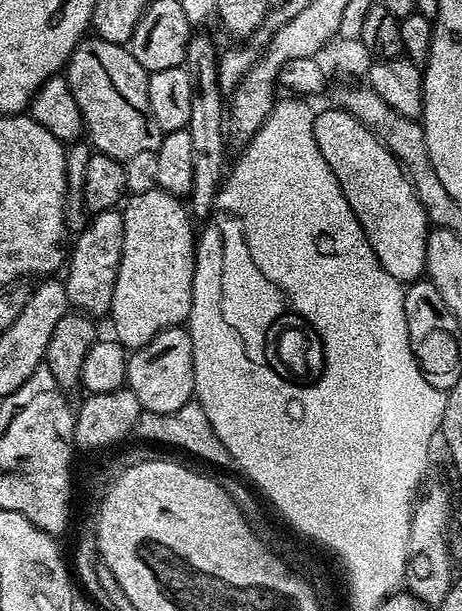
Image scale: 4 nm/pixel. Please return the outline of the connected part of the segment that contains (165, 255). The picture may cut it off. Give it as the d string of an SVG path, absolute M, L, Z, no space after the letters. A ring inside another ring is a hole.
M156 185L150 187L150 191L141 191L133 200L130 198L121 211L123 257L119 261L119 278L115 281L109 315L113 319L113 335L125 349L147 345L163 329L182 326L191 313L197 260L194 220L178 196Z

